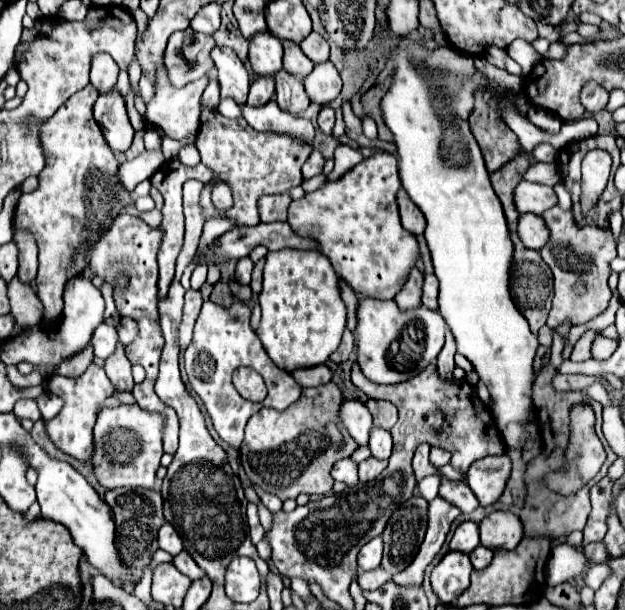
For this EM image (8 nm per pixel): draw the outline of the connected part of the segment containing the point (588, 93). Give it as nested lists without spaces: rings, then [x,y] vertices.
[[[593,80],[587,82],[587,84],[581,88],[581,104],[585,106],[585,110],[587,110],[589,114],[601,112],[601,110],[605,108],[607,100],[609,100],[609,92],[607,92],[603,86],[599,86],[597,82],[593,82]]]

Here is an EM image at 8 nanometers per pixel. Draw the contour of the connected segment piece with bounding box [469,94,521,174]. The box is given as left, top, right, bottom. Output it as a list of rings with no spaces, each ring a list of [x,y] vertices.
[[[481,94],[475,100],[475,110],[469,118],[469,124],[483,152],[489,174],[507,164],[507,160],[511,162],[521,152],[517,136],[505,126],[505,122],[483,100]]]

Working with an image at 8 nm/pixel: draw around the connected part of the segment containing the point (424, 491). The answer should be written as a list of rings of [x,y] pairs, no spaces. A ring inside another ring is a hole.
[[[437,474],[423,478],[423,480],[419,482],[419,492],[421,492],[421,496],[431,502],[431,500],[439,494],[439,484],[441,484],[441,480],[439,480]]]

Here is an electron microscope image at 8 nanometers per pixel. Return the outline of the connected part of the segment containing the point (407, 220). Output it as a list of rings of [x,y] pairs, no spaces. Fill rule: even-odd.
[[[403,188],[397,192],[397,206],[399,206],[399,218],[401,218],[403,228],[409,230],[415,236],[423,234],[423,230],[425,230],[425,216],[413,204],[413,200],[407,196],[407,192]]]

